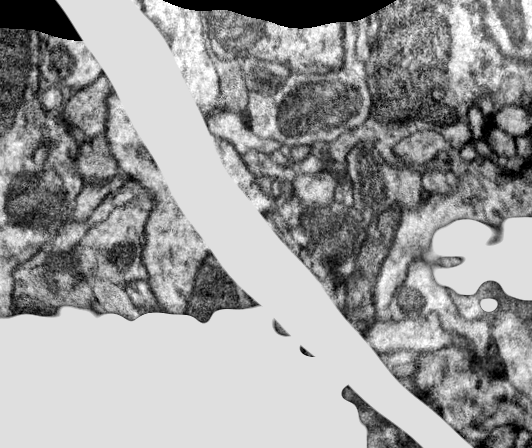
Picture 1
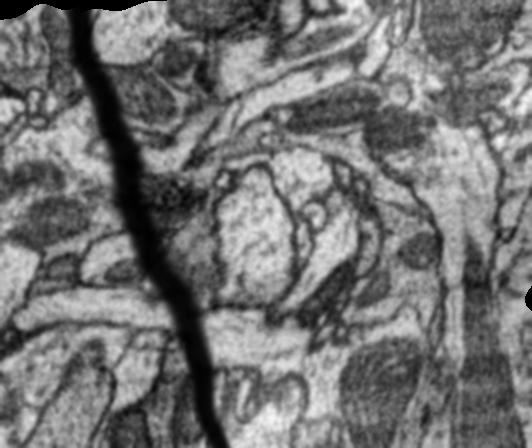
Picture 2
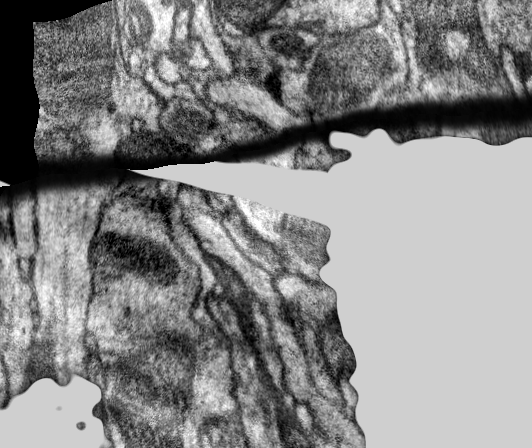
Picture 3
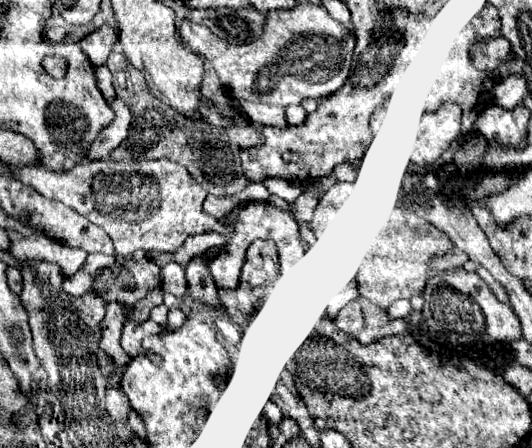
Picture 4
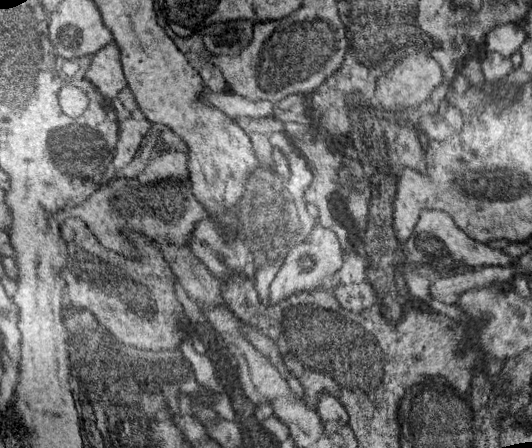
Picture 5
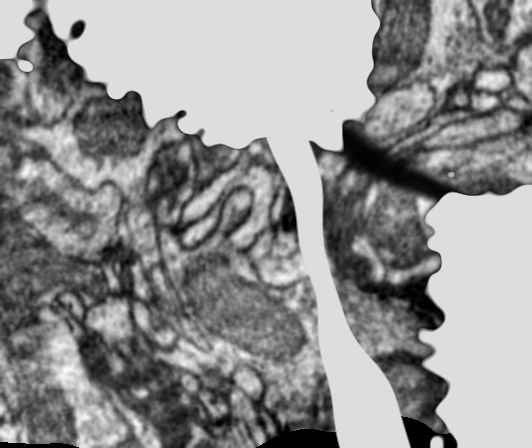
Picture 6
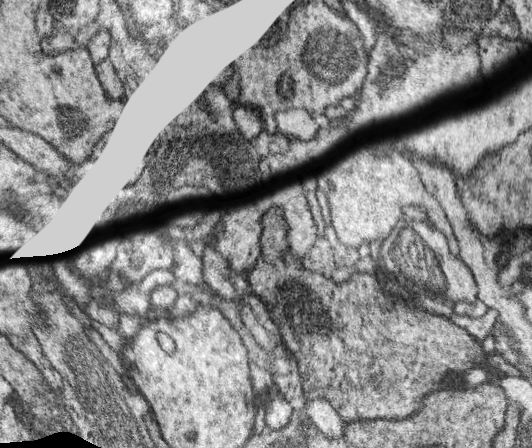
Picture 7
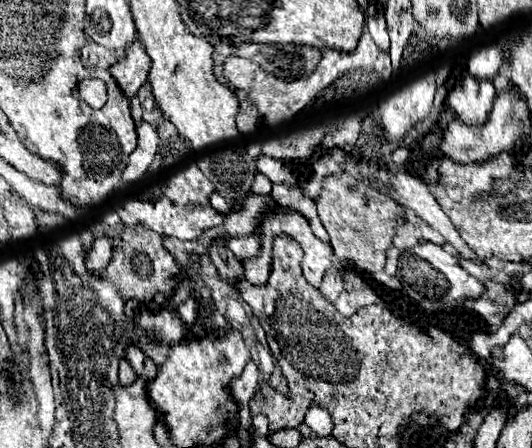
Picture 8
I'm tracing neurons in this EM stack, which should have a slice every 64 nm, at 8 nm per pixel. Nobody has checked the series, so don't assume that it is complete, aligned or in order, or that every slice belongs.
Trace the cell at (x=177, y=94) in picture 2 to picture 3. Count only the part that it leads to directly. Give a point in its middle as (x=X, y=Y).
(x=342, y=73)

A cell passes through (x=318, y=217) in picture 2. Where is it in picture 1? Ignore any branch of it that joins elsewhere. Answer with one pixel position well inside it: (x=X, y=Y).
(x=140, y=293)

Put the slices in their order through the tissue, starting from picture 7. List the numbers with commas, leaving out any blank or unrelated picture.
7, 4, 8, 6, 5, 1, 3, 2

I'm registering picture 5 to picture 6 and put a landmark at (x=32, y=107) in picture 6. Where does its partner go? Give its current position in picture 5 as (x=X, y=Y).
(x=56, y=192)

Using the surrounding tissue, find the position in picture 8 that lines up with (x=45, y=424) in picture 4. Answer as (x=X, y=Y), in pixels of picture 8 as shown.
(x=50, y=430)

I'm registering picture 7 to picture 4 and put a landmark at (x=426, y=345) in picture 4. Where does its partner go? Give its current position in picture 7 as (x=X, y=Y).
(x=387, y=283)

